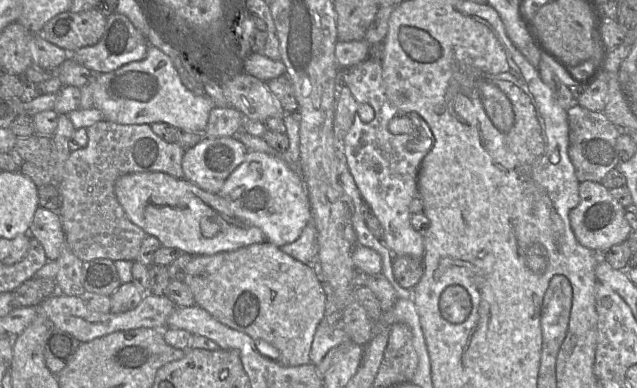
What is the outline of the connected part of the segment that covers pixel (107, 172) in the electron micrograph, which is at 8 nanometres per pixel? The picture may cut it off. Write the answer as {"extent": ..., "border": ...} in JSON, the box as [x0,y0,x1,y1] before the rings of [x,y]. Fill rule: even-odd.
{"extent":[58,119,186,262],"border":[[[104,119],[86,129],[87,145],[71,151],[65,162],[63,180],[59,185],[60,209],[58,215],[65,234],[65,245],[83,262],[103,258],[112,261],[135,261],[147,234],[126,215],[116,198],[115,183],[119,177],[137,172],[164,172],[182,179],[184,178],[182,159],[186,150],[178,143],[164,141],[152,131],[149,124],[127,125]]]}

